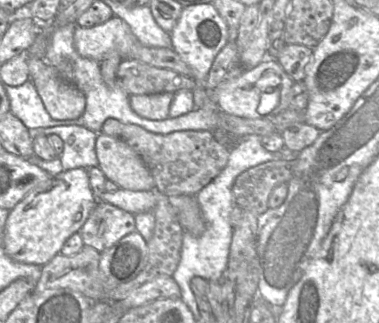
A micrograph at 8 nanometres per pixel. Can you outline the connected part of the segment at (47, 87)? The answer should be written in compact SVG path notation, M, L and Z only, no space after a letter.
M27 57L29 80L34 84L42 102L55 120L73 120L85 111L86 99L73 83L62 80L45 59Z

